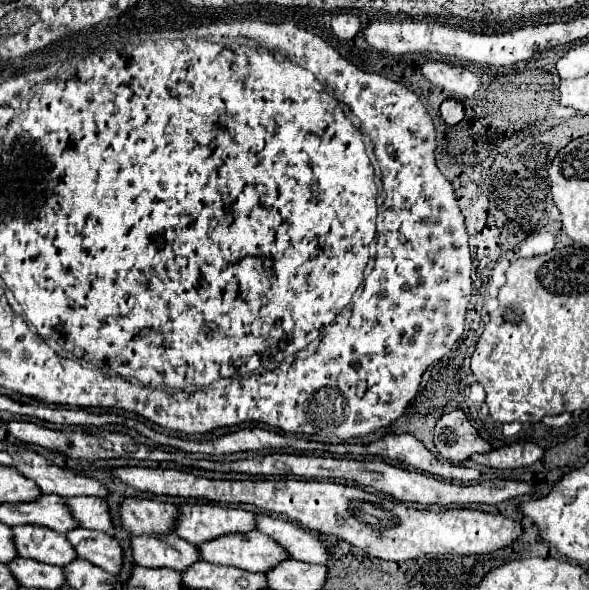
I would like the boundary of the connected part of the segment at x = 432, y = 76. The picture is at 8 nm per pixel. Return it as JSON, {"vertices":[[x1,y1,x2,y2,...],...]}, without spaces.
{"vertices":[[430,61,422,65,422,73,430,83,448,89,458,101,470,99,480,87,478,77,474,73,470,73,464,67,456,67,456,65]]}

